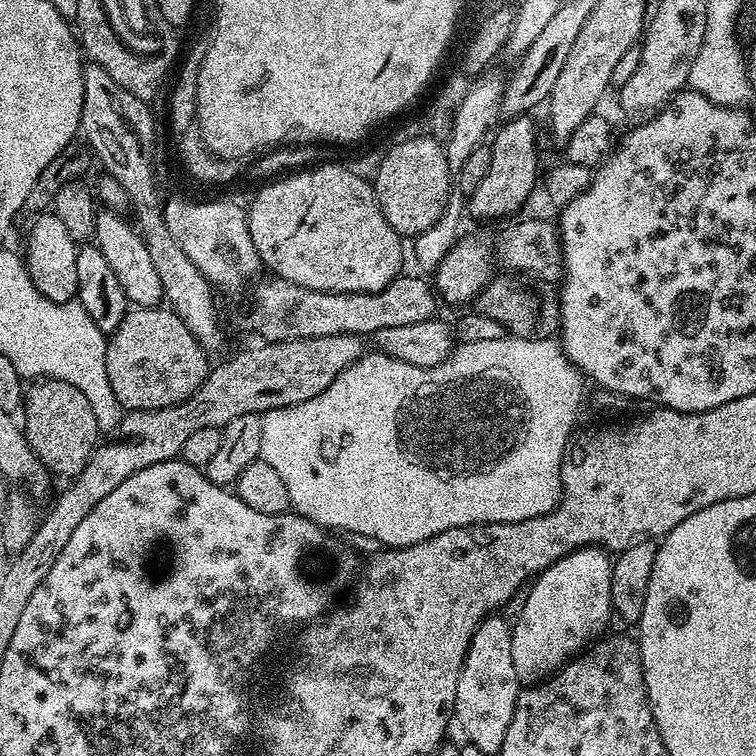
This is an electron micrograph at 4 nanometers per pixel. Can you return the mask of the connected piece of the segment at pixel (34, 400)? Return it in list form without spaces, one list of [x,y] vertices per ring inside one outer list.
[[[49,376],[33,379],[27,385],[22,427],[29,446],[48,472],[67,478],[74,478],[83,470],[102,436],[86,394],[82,394],[78,386],[70,386],[70,382]]]

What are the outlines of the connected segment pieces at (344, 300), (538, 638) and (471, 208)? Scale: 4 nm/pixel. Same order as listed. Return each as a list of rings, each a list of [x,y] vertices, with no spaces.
[[[401,274],[394,282],[390,282],[390,286],[377,292],[319,292],[298,286],[289,280],[261,279],[255,285],[255,287],[257,286],[256,305],[253,306],[252,313],[248,316],[248,324],[254,331],[260,332],[261,341],[271,342],[273,340],[293,340],[294,338],[322,338],[343,332],[351,336],[368,338],[386,326],[410,326],[410,322],[426,322],[437,315],[438,296],[433,285],[429,281],[428,284],[424,281],[427,279],[423,275],[411,275]]]
[[[577,548],[531,581],[520,617],[512,624],[510,651],[514,654],[514,674],[521,685],[539,684],[559,672],[607,629],[613,612],[610,582],[614,567],[611,559],[613,557],[602,548]]]
[[[515,116],[512,120],[504,120],[495,129],[490,147],[490,170],[486,170],[486,178],[478,182],[478,190],[471,192],[466,200],[467,211],[480,220],[494,220],[518,211],[538,188],[536,171],[540,168],[540,152],[536,149],[536,124],[532,118]]]

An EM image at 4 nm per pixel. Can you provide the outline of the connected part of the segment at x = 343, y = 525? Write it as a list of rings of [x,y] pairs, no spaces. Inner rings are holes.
[[[511,334],[491,342],[457,343],[452,355],[433,368],[410,366],[406,362],[398,362],[385,356],[379,350],[372,350],[360,359],[353,360],[326,386],[326,390],[322,390],[314,398],[263,413],[260,459],[280,475],[286,485],[289,505],[299,515],[325,530],[335,530],[344,545],[364,556],[376,555],[383,551],[384,546],[405,548],[434,538],[451,528],[465,528],[471,524],[517,524],[523,520],[545,516],[560,503],[560,467],[577,427],[576,382],[581,375],[576,368],[573,372],[564,372],[566,361],[568,359],[564,349],[555,339],[527,340]]]

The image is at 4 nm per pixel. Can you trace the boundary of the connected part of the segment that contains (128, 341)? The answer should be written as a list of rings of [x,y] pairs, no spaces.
[[[167,306],[129,307],[107,341],[106,375],[110,377],[114,398],[124,410],[141,412],[174,406],[190,398],[210,371],[209,353],[186,330],[186,322]]]

